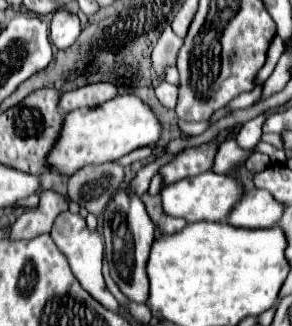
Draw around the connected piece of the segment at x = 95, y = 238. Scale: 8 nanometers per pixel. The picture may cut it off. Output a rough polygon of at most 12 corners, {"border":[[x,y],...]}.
{"border":[[58,214],[50,236],[74,276],[108,310],[104,240],[80,214]]}

